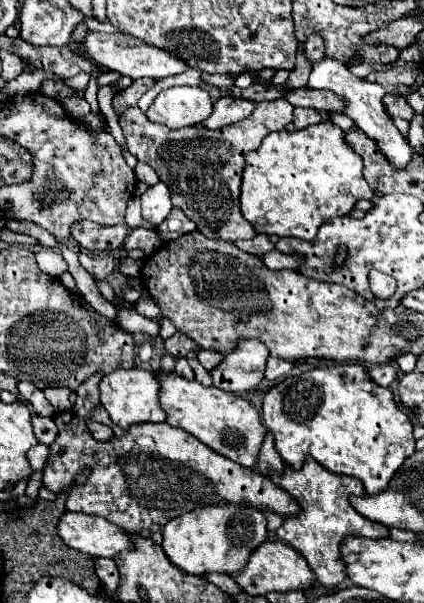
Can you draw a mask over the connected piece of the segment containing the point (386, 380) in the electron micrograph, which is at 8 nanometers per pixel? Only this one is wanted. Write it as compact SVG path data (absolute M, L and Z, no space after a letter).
M375 364L369 366L369 376L379 386L389 386L397 378L397 368L393 368L391 364Z

